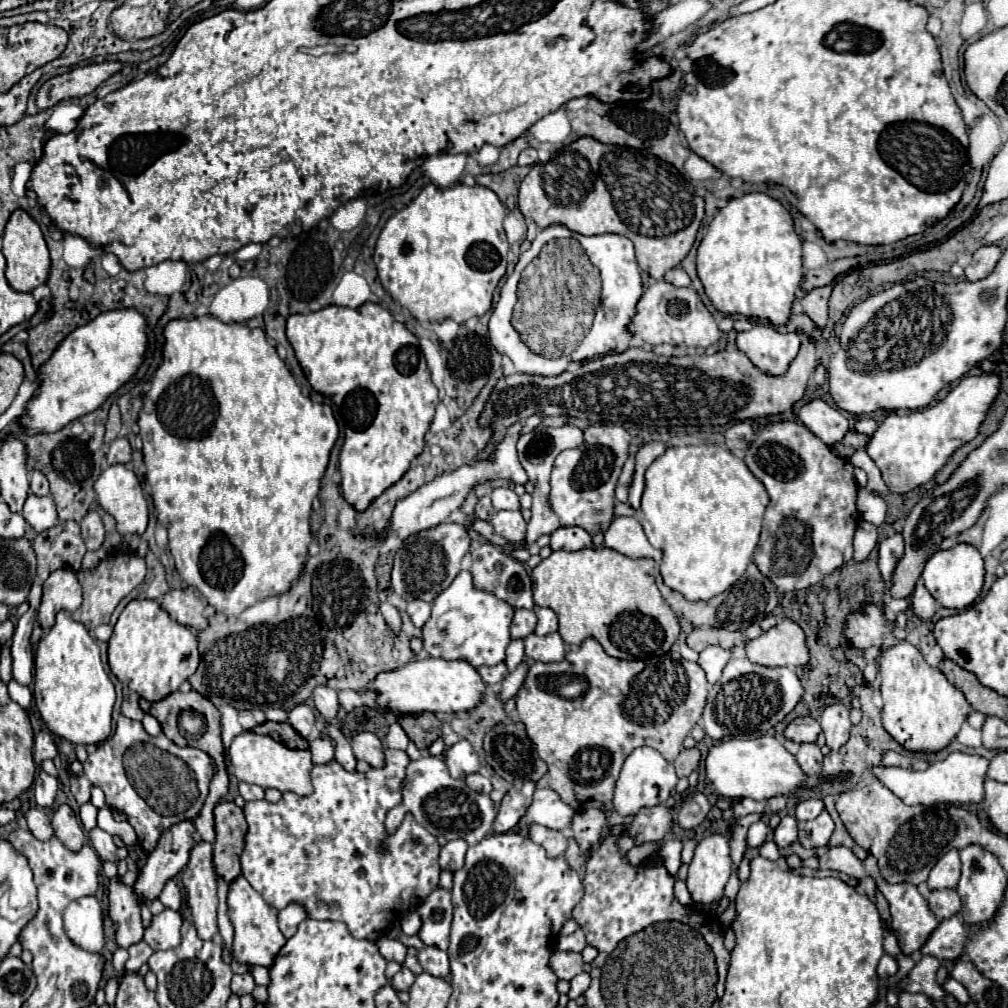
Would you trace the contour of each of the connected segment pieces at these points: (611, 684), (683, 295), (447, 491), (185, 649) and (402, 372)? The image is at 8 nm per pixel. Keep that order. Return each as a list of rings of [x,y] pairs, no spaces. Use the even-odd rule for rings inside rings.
[[[588,638],[578,650],[570,650],[562,662],[532,662],[526,682],[522,684],[516,702],[520,720],[526,724],[530,740],[538,748],[538,756],[548,764],[548,784],[560,794],[564,802],[576,806],[578,802],[596,800],[602,804],[602,810],[612,810],[612,792],[614,782],[620,774],[620,768],[632,750],[638,746],[650,746],[658,750],[668,762],[682,750],[684,738],[690,734],[694,724],[700,720],[706,696],[708,680],[704,670],[696,662],[678,660],[688,674],[688,694],[680,706],[674,708],[668,722],[656,722],[656,726],[640,726],[624,714],[624,698],[628,698],[628,686],[644,670],[640,660],[612,658],[604,648]],[[570,686],[568,698],[560,694],[560,688]],[[594,692],[602,692],[594,696]],[[582,702],[590,702],[586,710]]]
[[[656,280],[644,292],[638,302],[638,314],[634,316],[630,330],[634,336],[640,336],[646,344],[676,344],[690,348],[708,348],[720,340],[720,330],[714,316],[708,312],[700,296],[692,288],[676,288],[664,280]]]
[[[516,422],[512,426],[506,428],[504,438],[494,446],[492,456],[486,460],[478,460],[472,464],[464,464],[452,472],[444,472],[440,474],[436,480],[432,480],[430,484],[424,484],[422,488],[418,488],[414,494],[406,496],[404,500],[400,500],[392,512],[392,520],[388,526],[388,534],[398,534],[400,538],[408,538],[420,530],[428,530],[438,526],[440,522],[444,522],[454,510],[458,510],[462,506],[462,502],[466,500],[466,496],[474,490],[476,484],[486,482],[486,480],[510,480],[514,484],[526,484],[528,482],[528,474],[522,468],[520,460],[518,460],[518,452],[516,452],[516,442],[522,436],[522,424]]]
[[[132,600],[126,604],[126,608],[122,610],[116,626],[114,626],[114,634],[108,642],[108,664],[112,674],[126,686],[130,686],[130,690],[138,692],[142,698],[156,702],[166,698],[168,694],[176,692],[180,688],[180,684],[184,680],[188,680],[196,668],[198,668],[198,644],[196,644],[196,634],[188,628],[182,626],[174,620],[170,620],[170,616],[162,610],[158,600]]]
[[[366,302],[360,308],[328,306],[312,314],[294,314],[288,318],[288,342],[292,344],[298,364],[310,386],[332,398],[344,418],[344,446],[340,452],[342,494],[360,512],[366,510],[388,486],[394,486],[410,468],[410,462],[422,454],[424,436],[438,404],[438,388],[434,386],[418,338],[396,322],[380,304]]]

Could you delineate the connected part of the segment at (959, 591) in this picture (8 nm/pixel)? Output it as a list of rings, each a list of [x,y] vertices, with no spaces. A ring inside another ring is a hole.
[[[956,544],[950,550],[938,550],[926,564],[922,578],[928,592],[934,596],[934,600],[944,608],[954,610],[966,610],[974,604],[978,598],[982,586],[984,586],[984,560],[980,552],[972,544]]]

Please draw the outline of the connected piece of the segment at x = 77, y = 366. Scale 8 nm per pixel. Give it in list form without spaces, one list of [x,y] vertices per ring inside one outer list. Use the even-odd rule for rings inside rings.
[[[124,308],[124,310],[102,312],[90,324],[80,326],[72,334],[68,334],[68,338],[60,344],[60,348],[54,352],[54,356],[38,370],[38,388],[26,404],[28,414],[20,418],[24,430],[28,434],[58,432],[72,420],[76,420],[84,414],[90,414],[92,410],[102,406],[118,388],[128,384],[136,376],[140,364],[144,362],[148,346],[150,346],[148,336],[146,336],[146,326],[148,326],[148,320],[144,314],[140,314],[136,308]]]

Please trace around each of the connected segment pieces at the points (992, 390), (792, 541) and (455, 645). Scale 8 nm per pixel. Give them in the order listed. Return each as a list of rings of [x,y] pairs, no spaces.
[[[994,374],[968,376],[958,382],[956,388],[948,392],[944,400],[926,410],[914,410],[910,414],[898,416],[890,414],[878,430],[872,434],[866,452],[880,468],[882,478],[890,492],[906,494],[934,478],[934,474],[946,464],[956,448],[970,442],[978,434],[978,426],[984,422],[996,394],[1000,388],[1000,378]]]
[[[774,422],[768,424],[750,444],[744,462],[770,494],[754,562],[760,572],[774,582],[778,592],[808,588],[852,558],[852,536],[860,514],[856,508],[858,486],[854,480],[854,466],[846,458],[836,456],[806,426],[798,422]]]
[[[462,570],[432,602],[432,614],[422,626],[424,652],[432,658],[466,660],[472,666],[500,664],[506,658],[506,646],[510,644],[512,616],[514,608],[508,606],[508,602],[488,594],[488,590],[474,588],[470,570]]]

